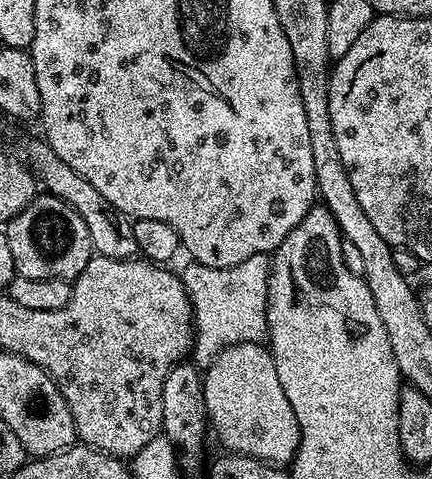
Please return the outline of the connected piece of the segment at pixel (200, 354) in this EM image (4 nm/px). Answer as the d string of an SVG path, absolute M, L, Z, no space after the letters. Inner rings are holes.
M249 256L249 260L241 260L241 264L233 264L233 268L209 268L194 260L188 263L181 270L181 277L191 297L191 317L195 320L194 361L206 368L221 351L238 342L262 343L267 337L270 257Z

